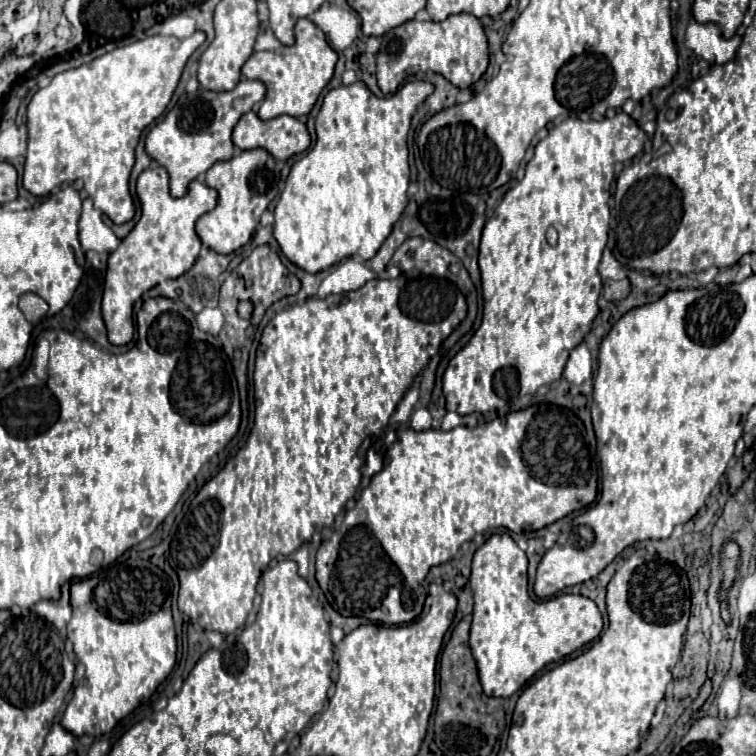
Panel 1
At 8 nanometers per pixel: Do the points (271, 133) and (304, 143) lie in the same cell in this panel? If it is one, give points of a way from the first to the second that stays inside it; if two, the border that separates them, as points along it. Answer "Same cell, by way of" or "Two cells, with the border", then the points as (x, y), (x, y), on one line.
Same cell, by way of (287, 141), (294, 148)

